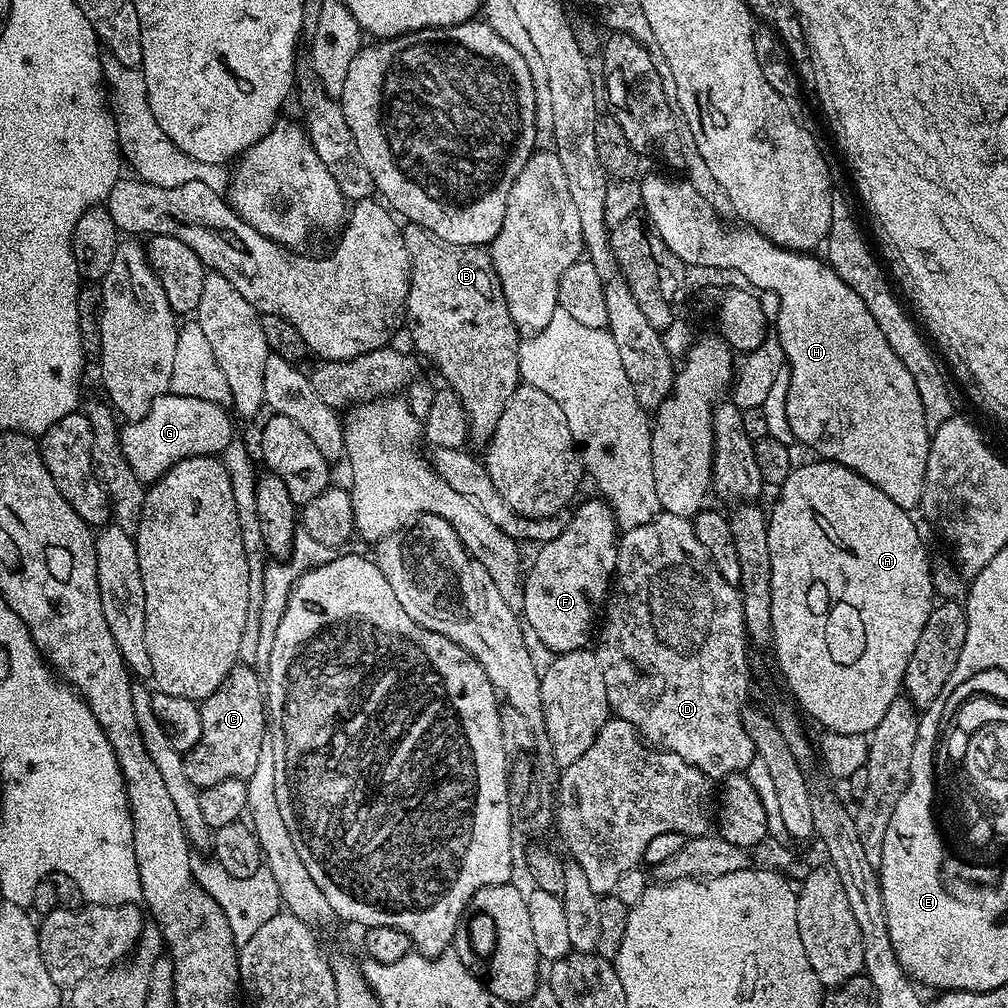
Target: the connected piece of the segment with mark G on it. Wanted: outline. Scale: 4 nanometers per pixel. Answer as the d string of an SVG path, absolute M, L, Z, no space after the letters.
M169 390L154 398L141 420L129 420L119 429L122 454L139 480L151 482L191 456L219 457L223 454L234 442L232 420L233 413L225 405L197 396L179 396Z

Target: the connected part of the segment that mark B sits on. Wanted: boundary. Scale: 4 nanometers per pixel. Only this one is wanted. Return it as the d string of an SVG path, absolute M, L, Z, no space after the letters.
M405 223L403 230L406 250L410 254L406 332L412 335L412 344L417 349L412 348L424 360L428 359L440 371L440 376L444 379L441 381L454 394L458 394L462 406L468 412L471 443L487 445L498 426L498 418L502 418L502 410L506 410L511 395L522 383L518 366L518 350L522 337L510 318L510 306L506 306L502 282L498 282L491 255L483 247L458 248L443 243L417 224Z

